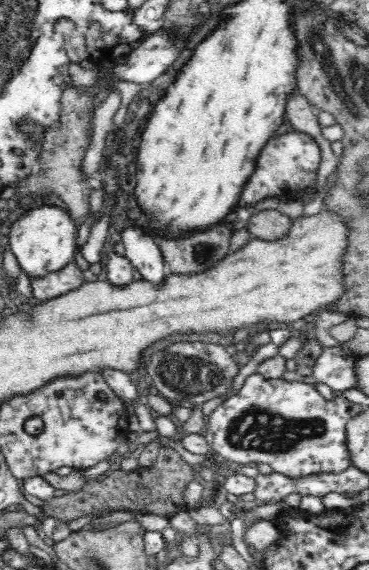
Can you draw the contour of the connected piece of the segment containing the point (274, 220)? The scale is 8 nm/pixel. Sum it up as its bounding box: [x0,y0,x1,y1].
[247,210,293,242]

